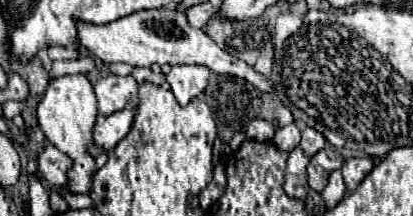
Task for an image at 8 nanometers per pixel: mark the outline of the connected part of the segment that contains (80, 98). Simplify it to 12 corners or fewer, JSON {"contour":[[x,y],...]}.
{"contour":[[81,73],[53,79],[37,107],[47,141],[89,193],[97,97]]}

